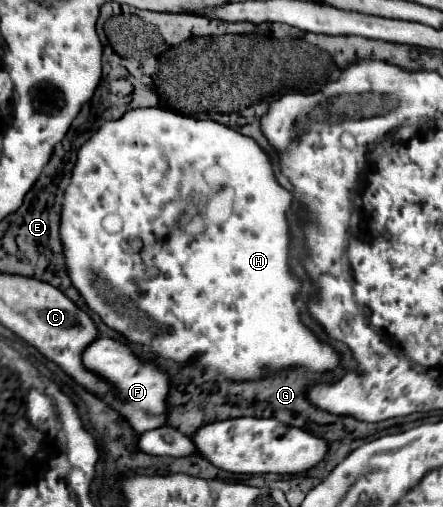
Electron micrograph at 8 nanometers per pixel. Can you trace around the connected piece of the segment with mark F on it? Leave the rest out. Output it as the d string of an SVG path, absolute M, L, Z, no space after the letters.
M98 337L94 343L90 343L90 347L86 347L86 351L82 351L82 365L94 371L94 375L102 375L102 379L110 383L112 391L96 397L114 409L136 433L144 433L166 423L164 399L168 395L168 377L156 365L140 363L128 345L108 337Z

